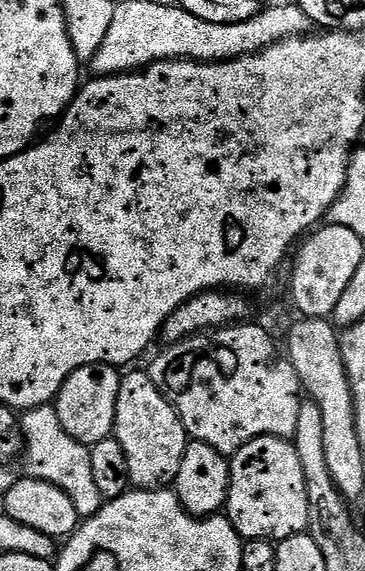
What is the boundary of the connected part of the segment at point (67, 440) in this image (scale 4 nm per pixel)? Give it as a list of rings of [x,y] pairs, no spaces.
[[[52,404],[27,409],[23,413],[22,423],[26,449],[22,460],[28,463],[27,475],[33,480],[46,480],[70,494],[80,517],[93,516],[100,509],[102,497],[97,483],[94,482],[89,445],[80,444],[66,432]]]

